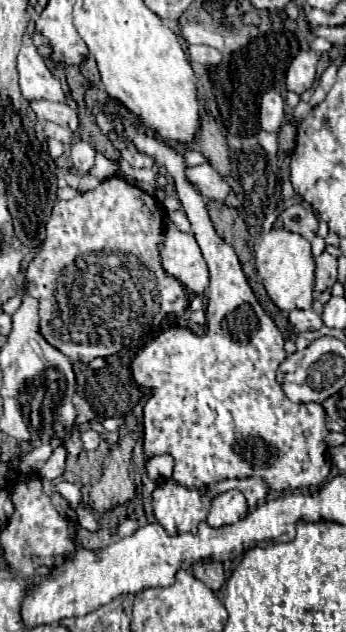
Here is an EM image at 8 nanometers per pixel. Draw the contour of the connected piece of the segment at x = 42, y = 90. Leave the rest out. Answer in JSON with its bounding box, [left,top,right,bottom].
[18,34,64,102]

